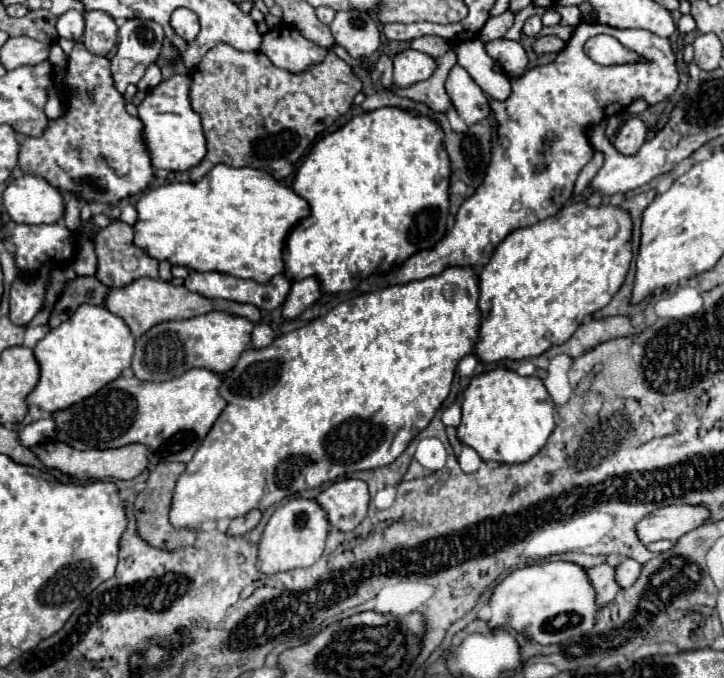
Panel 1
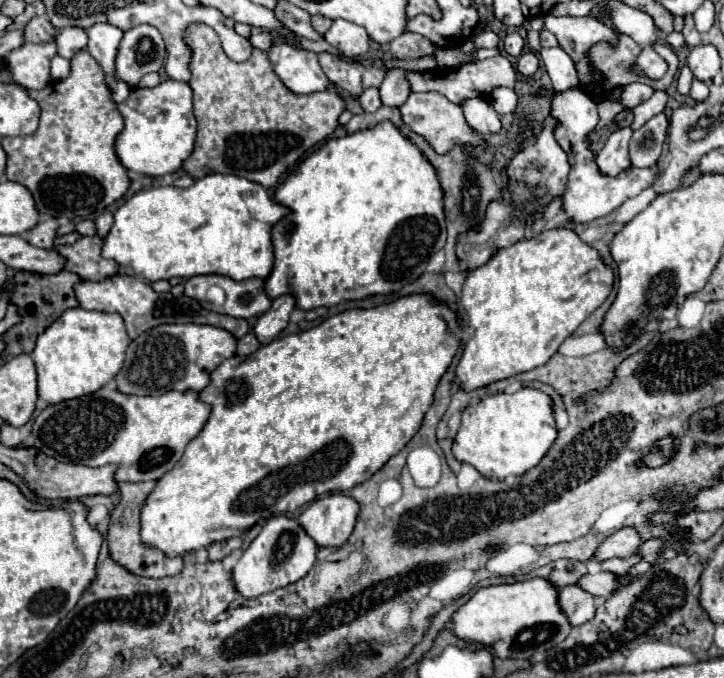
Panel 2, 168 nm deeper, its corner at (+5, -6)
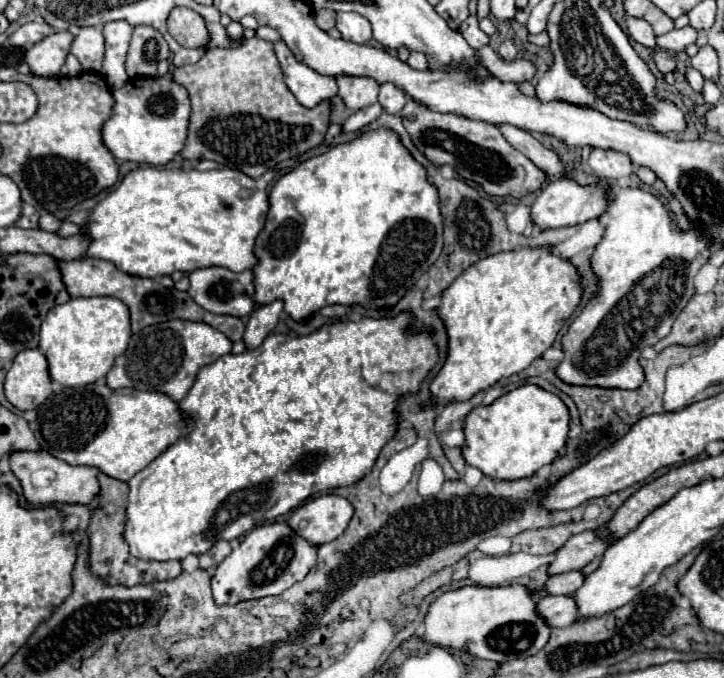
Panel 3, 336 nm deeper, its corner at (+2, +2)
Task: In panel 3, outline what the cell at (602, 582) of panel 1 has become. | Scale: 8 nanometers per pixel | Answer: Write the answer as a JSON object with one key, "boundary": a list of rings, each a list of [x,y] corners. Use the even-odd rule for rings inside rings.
{"boundary":[[[542,596],[536,600],[536,612],[550,628],[566,628],[576,622],[576,604],[570,596]]]}

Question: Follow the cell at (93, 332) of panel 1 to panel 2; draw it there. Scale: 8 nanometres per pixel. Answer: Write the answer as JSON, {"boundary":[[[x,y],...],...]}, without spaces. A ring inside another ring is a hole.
{"boundary":[[[83,308],[65,310],[39,338],[31,358],[39,374],[39,398],[47,404],[73,400],[97,392],[111,382],[123,366],[129,336],[123,318],[107,312],[89,312]]]}

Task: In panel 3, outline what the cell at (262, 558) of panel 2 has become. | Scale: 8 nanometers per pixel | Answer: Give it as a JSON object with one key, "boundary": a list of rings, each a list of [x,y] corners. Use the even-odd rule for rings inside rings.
{"boundary":[[[286,522],[262,524],[250,530],[242,542],[224,558],[212,574],[212,598],[218,604],[234,604],[244,600],[258,600],[272,594],[282,594],[292,584],[304,580],[316,564],[316,546],[300,538]]]}

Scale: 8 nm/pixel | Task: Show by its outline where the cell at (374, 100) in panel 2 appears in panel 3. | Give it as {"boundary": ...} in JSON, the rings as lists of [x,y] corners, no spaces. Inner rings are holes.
{"boundary":[[[378,102],[372,104],[372,106],[368,106],[368,108],[362,108],[362,110],[354,112],[348,120],[342,122],[342,132],[358,132],[364,126],[372,124],[380,114],[382,114],[382,108],[380,108]]]}

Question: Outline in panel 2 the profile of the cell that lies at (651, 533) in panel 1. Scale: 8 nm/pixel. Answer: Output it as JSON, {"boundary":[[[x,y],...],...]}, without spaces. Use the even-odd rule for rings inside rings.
{"boundary":[[[621,528],[601,544],[601,548],[595,554],[595,560],[603,562],[603,560],[615,558],[615,556],[629,556],[629,554],[637,552],[637,548],[641,544],[643,544],[643,540],[635,528]]]}

